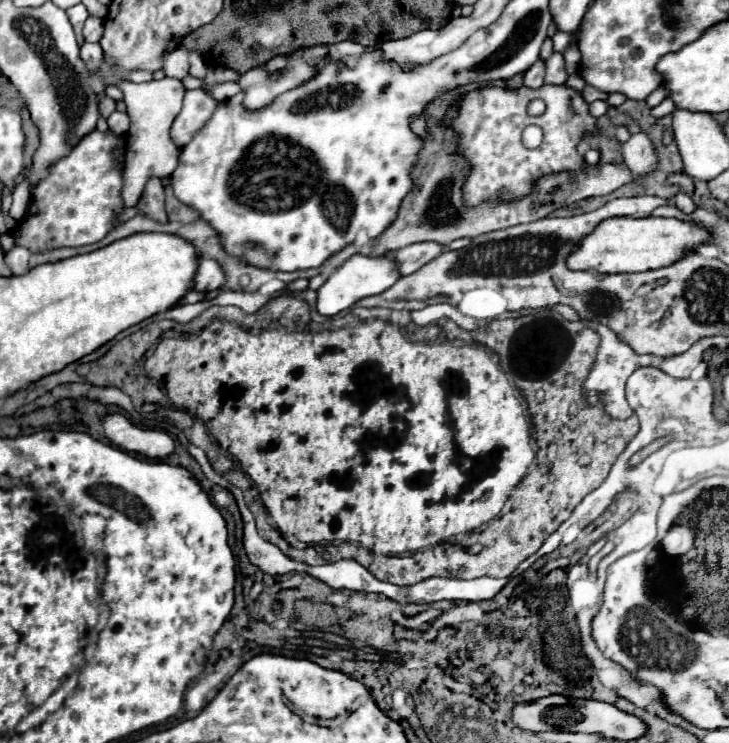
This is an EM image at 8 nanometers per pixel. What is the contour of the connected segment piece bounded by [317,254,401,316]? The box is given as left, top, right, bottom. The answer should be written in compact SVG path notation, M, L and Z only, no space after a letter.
M353 256L349 258L339 270L335 270L329 280L317 290L317 312L321 316L337 316L339 312L347 310L353 306L357 300L381 294L389 286L393 286L399 280L397 266L391 256L379 256L379 258L369 258L369 256Z

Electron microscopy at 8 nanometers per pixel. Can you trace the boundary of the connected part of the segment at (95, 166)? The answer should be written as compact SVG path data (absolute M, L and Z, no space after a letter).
M95 130L67 158L49 168L49 176L31 190L29 214L15 228L17 246L45 252L61 246L93 244L115 226L113 216L123 210L121 170L111 160L115 144L117 136L113 132L101 134Z

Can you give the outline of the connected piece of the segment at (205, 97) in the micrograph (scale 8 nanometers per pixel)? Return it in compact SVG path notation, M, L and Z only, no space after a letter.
M203 88L185 91L182 109L171 126L171 138L177 148L183 148L195 136L195 132L211 118L215 108L217 100L213 100Z

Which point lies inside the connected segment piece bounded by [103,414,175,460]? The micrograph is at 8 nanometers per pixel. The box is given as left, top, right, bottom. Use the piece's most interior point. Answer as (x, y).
(153, 444)

